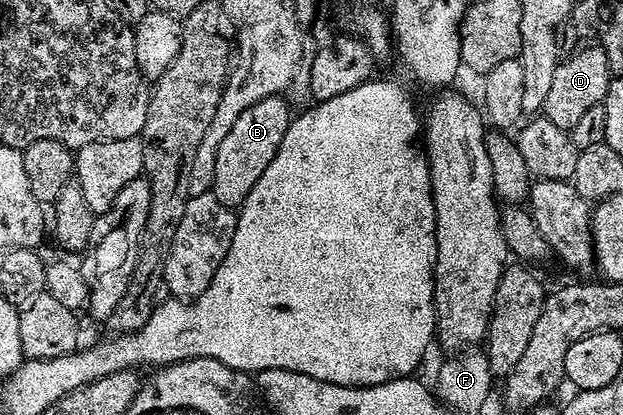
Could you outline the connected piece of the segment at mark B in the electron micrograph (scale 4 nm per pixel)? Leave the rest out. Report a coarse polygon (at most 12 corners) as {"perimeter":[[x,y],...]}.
{"perimeter":[[283,95],[238,114],[214,158],[210,191],[246,202],[293,119]]}

